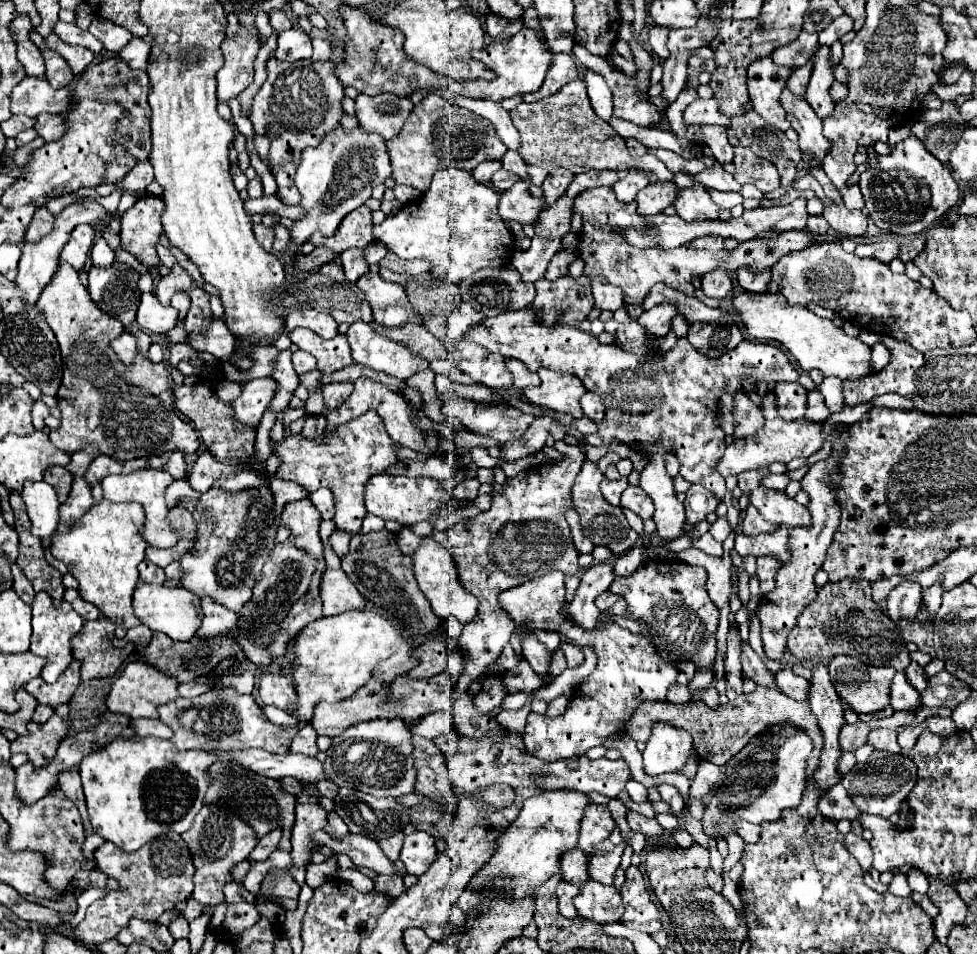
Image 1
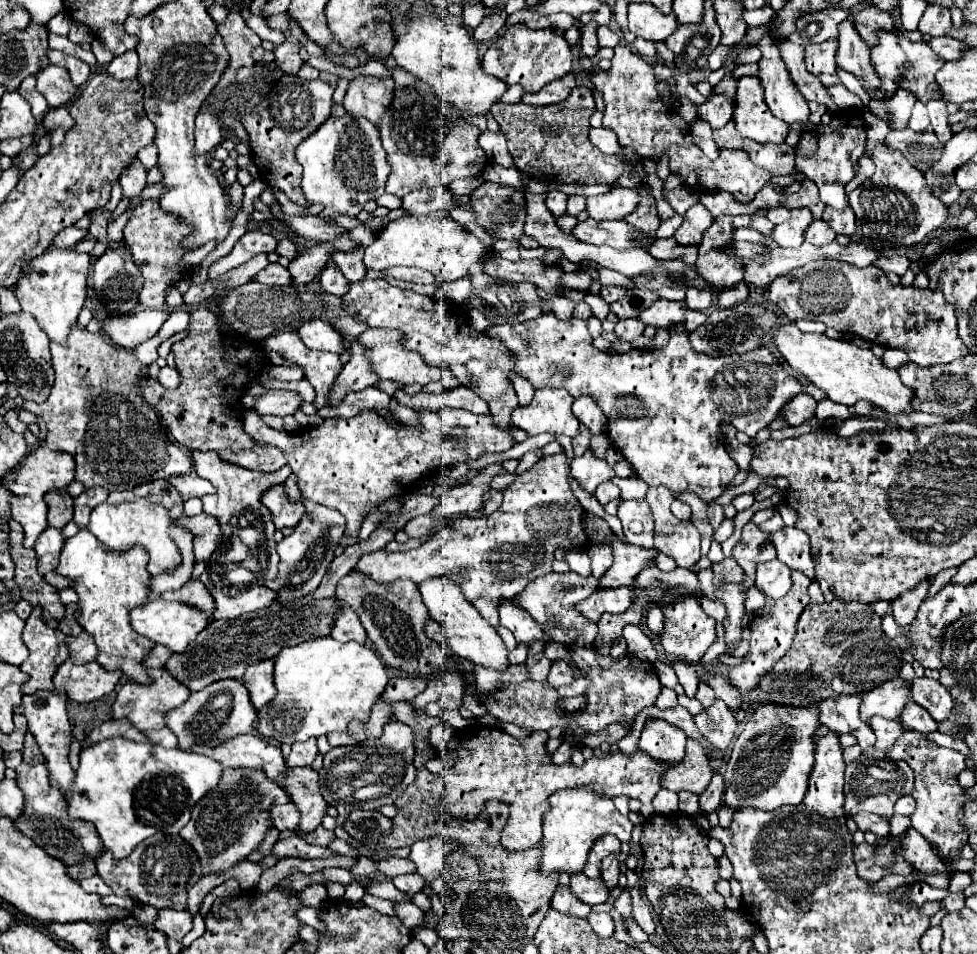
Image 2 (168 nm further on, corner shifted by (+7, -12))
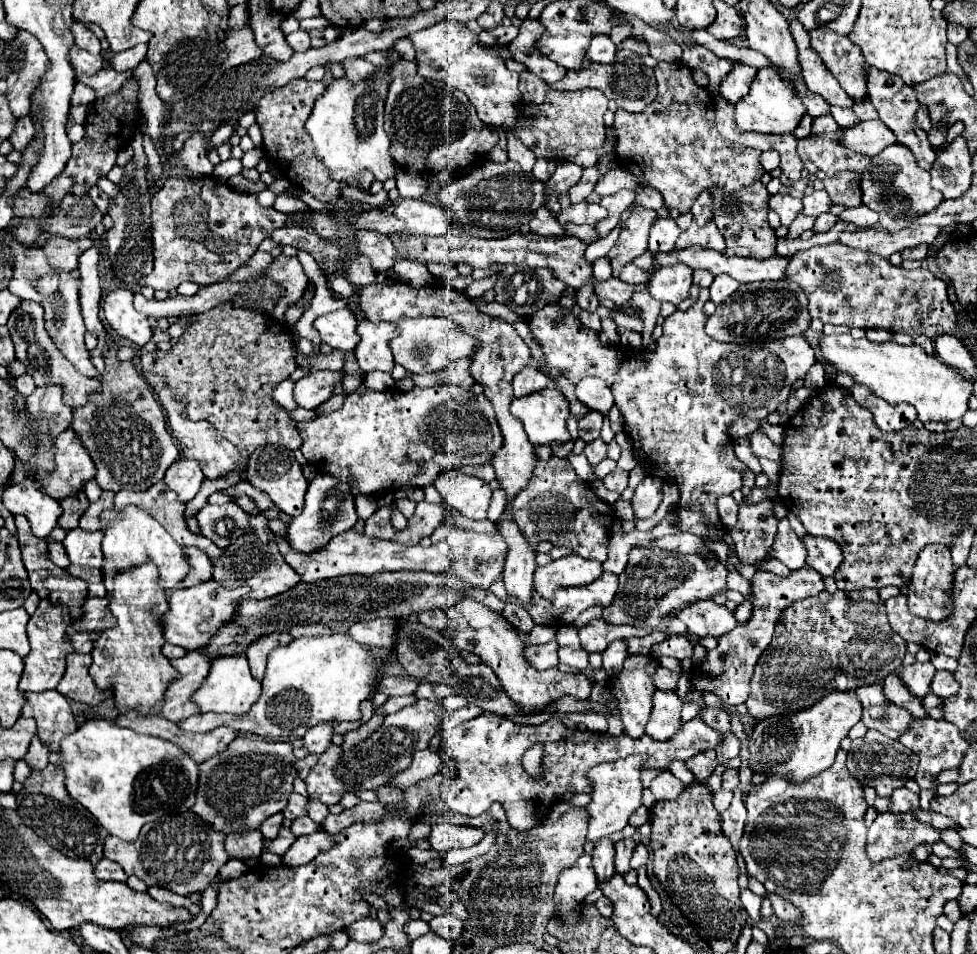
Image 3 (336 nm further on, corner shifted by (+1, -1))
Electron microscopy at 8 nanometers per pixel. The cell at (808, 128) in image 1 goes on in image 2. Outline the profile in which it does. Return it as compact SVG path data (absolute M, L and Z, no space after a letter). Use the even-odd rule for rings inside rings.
M763 36L759 40L759 50L763 52L763 58L759 60L759 78L765 88L765 102L769 110L789 126L805 128L809 122L809 106L793 86L789 72L781 60L777 42L769 36Z

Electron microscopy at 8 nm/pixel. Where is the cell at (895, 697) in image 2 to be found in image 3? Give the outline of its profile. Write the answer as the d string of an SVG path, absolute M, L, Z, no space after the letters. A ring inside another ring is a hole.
M927 661L927 663L913 663L913 665L909 665L909 667L903 667L901 671L899 671L899 677L903 679L903 683L911 689L911 693L915 695L915 697L925 697L927 693L929 693L929 683L933 681L933 675L935 675L935 667L933 667L933 663L931 661Z

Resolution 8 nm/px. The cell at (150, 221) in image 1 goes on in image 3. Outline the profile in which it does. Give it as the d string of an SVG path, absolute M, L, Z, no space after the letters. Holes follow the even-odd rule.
M169 177L153 195L151 207L155 267L141 279L141 285L163 291L177 289L183 281L209 285L227 277L247 261L247 251L251 257L263 239L293 221L291 213L287 215L273 207L263 207L257 195L235 191L215 177Z

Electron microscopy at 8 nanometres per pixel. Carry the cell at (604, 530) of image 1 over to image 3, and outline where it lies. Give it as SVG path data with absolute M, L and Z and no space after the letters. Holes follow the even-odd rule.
M593 439L593 441L585 443L583 453L585 453L589 465L597 465L607 457L607 445L601 439Z

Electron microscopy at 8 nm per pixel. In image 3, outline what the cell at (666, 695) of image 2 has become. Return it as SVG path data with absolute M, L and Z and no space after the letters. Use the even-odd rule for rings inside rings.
M657 667L655 675L653 675L653 685L657 689L675 689L677 687L677 679L679 679L679 673L669 671L665 667Z

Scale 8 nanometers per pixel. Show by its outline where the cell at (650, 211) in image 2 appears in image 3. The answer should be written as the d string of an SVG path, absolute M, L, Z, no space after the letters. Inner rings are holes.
M635 209L627 221L621 223L621 233L615 243L615 247L607 253L611 265L613 265L613 277L619 277L621 269L631 263L635 257L643 255L647 251L647 239L649 229L653 221L657 219L657 213L653 209Z

